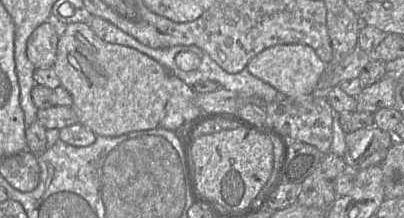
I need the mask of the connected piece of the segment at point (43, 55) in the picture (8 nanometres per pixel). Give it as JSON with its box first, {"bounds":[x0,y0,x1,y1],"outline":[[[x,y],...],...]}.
{"bounds":[26,20,61,69],"outline":[[[53,20],[40,24],[27,41],[26,53],[35,69],[53,67],[61,26]]]}

